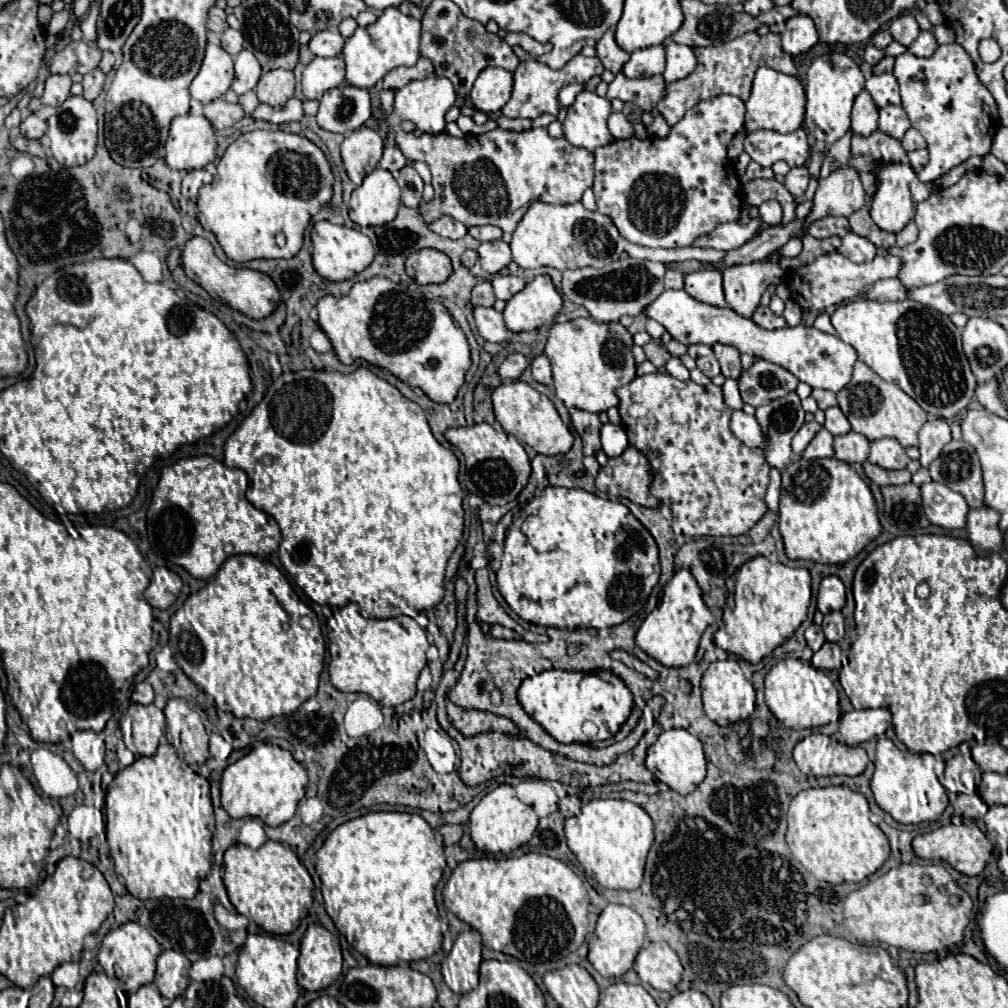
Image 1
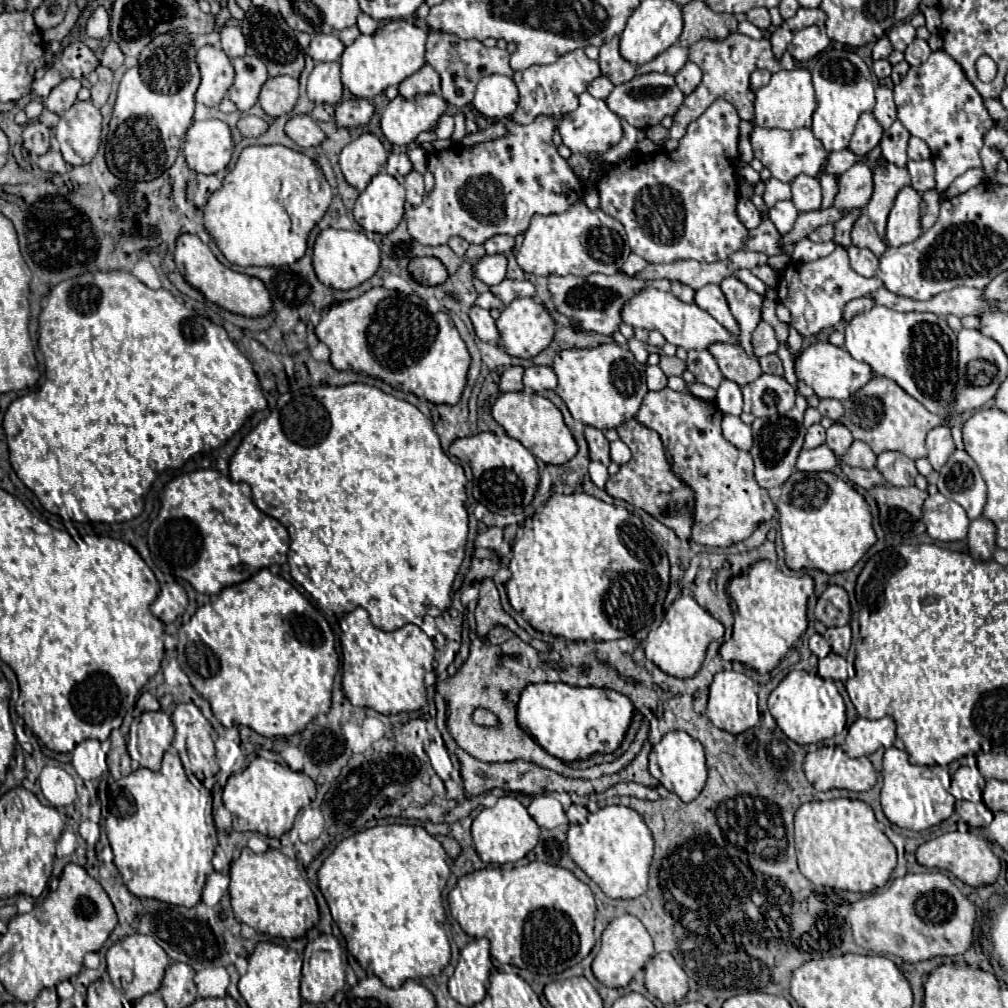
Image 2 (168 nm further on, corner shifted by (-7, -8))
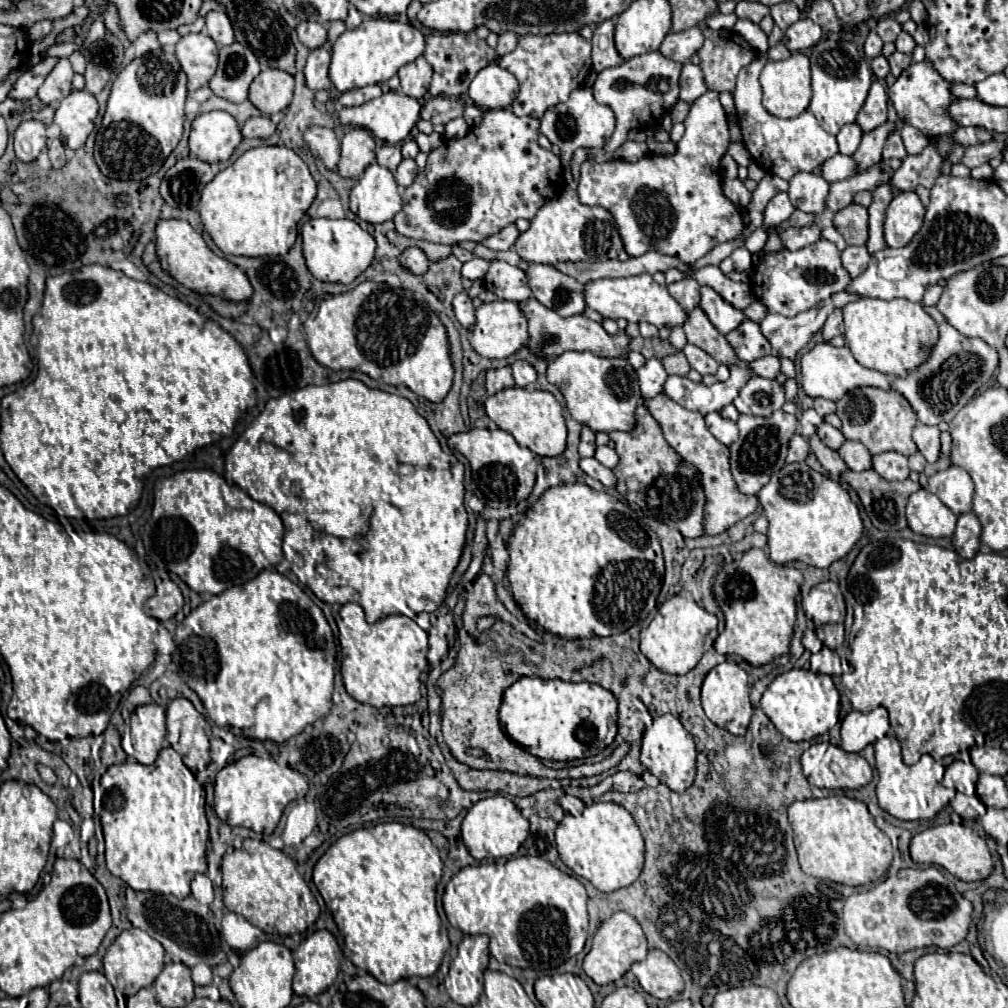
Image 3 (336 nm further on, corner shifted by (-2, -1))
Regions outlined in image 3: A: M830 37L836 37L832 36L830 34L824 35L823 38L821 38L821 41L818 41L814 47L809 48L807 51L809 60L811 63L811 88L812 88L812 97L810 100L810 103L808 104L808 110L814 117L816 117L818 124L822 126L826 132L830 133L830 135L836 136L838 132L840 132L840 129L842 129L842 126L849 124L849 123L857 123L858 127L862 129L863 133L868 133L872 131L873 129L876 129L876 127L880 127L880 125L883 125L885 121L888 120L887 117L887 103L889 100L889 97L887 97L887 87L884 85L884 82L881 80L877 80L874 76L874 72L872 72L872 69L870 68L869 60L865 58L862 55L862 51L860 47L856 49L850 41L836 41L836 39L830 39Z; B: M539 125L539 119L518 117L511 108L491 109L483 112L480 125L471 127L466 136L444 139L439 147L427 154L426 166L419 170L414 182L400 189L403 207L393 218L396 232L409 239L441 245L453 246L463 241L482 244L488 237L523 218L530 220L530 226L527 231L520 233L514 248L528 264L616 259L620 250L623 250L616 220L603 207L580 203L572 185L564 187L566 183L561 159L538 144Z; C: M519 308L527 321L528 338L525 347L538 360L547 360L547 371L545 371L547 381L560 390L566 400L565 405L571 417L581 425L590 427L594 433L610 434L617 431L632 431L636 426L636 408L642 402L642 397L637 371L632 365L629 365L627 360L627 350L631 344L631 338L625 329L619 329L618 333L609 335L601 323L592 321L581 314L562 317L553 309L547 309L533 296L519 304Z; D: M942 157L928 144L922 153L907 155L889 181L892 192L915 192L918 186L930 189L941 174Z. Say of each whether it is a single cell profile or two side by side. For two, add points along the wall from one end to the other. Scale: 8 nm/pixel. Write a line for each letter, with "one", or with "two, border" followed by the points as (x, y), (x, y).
A: two, border (875, 78), (869, 86), (867, 96), (857, 112), (855, 121)
B: two, border (564, 187), (555, 196), (550, 198), (535, 213), (531, 220)
C: two, border (626, 358), (598, 356), (589, 351), (566, 350), (547, 360)
D: one

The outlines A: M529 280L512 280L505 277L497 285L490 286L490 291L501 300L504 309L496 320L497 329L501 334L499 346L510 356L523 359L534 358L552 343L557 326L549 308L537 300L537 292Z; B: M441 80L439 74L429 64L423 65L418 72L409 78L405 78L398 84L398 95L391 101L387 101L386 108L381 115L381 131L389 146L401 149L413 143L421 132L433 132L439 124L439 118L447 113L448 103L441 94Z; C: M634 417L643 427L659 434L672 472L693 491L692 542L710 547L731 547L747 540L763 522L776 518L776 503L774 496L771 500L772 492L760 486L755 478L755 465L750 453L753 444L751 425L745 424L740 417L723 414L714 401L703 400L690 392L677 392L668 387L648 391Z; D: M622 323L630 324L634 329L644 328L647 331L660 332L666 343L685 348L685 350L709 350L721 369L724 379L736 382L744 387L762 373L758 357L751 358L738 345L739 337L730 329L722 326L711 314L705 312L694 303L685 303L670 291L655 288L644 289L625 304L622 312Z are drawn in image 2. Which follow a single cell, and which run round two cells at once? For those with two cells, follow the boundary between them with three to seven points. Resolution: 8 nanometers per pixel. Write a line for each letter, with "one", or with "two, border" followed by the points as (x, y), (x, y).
A: two, border (535, 298), (533, 296), (520, 296), (504, 306)
B: two, border (440, 94), (420, 92), (415, 93), (411, 97), (398, 95)
C: two, border (724, 414), (720, 424), (722, 435), (736, 447), (749, 451)
D: two, border (737, 345), (717, 342), (712, 343), (707, 348)

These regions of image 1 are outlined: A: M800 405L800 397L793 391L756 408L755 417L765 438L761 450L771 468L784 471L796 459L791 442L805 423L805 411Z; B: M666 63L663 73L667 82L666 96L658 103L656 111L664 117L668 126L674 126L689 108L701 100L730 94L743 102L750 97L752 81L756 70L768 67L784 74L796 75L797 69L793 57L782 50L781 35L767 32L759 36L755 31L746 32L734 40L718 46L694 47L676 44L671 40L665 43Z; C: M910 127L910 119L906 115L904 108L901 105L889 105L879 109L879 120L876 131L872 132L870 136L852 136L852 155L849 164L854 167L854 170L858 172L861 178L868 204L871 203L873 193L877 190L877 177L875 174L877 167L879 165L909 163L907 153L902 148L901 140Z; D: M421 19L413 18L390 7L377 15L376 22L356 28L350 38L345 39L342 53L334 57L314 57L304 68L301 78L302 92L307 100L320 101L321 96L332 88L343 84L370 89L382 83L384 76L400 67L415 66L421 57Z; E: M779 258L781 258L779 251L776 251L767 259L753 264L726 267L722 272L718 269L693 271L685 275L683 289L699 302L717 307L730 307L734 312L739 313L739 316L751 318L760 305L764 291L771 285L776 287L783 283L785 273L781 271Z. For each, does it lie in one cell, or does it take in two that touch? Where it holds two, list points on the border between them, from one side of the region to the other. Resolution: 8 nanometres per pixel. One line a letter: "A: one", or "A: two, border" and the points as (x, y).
A: one
B: two, border (693, 49), (693, 55), (696, 60), (693, 71), (682, 79), (667, 83)
C: two, border (877, 128), (879, 131), (900, 141)
D: two, border (341, 54), (345, 69), (345, 83)
E: two, border (721, 272), (722, 291), (727, 306)

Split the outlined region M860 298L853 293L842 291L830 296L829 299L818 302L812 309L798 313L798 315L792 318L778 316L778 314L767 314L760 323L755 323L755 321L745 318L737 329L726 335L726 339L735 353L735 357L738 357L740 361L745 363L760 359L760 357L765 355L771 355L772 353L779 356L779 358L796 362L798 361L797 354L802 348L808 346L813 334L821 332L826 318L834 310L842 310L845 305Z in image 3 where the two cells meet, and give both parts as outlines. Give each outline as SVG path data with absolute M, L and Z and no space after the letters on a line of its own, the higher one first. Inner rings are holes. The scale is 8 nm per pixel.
M842 291L830 296L829 299L818 302L812 309L798 313L798 315L792 318L778 316L778 314L767 314L759 323L762 336L766 337L768 342L770 342L773 354L779 356L779 358L796 362L798 361L797 354L802 348L808 346L809 341L812 340L813 334L815 332L821 332L826 318L829 317L834 310L842 310L845 305L860 298L861 297L855 296L853 293Z
M747 318L737 329L728 333L726 339L735 357L745 363L771 355L773 352L770 342L762 336L760 324Z

